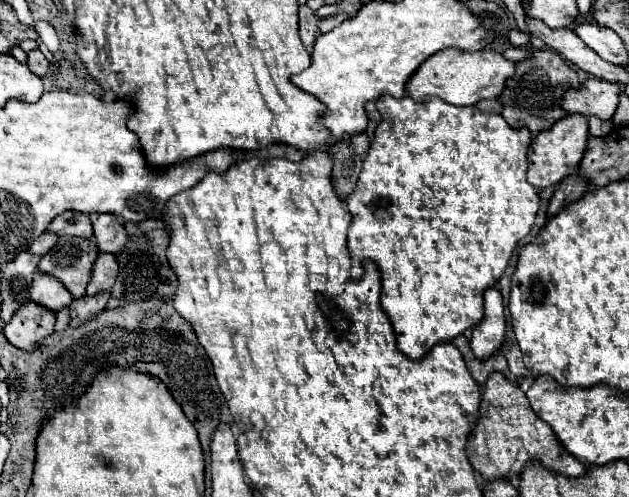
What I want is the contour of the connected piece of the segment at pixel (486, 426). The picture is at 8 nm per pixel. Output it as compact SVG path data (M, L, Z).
M499 371L491 373L483 385L479 421L469 435L465 449L473 469L479 471L481 477L487 481L507 477L515 481L527 461L541 461L547 469L553 469L567 477L579 477L585 473L585 465L577 457L567 453L555 437L553 429L535 415L519 385L509 381Z

